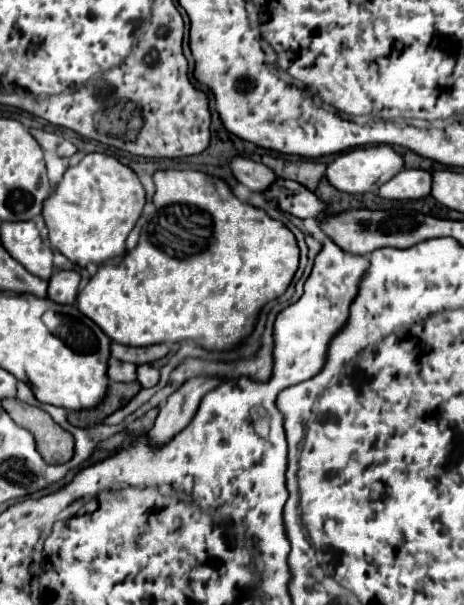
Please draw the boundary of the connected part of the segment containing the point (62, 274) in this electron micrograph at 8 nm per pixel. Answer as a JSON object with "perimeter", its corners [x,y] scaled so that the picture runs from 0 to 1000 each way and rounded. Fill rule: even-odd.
{"perimeter":[[[121,446],[103,469],[103,493],[116,499],[147,499],[155,502],[168,489],[172,453],[164,446]]]}

